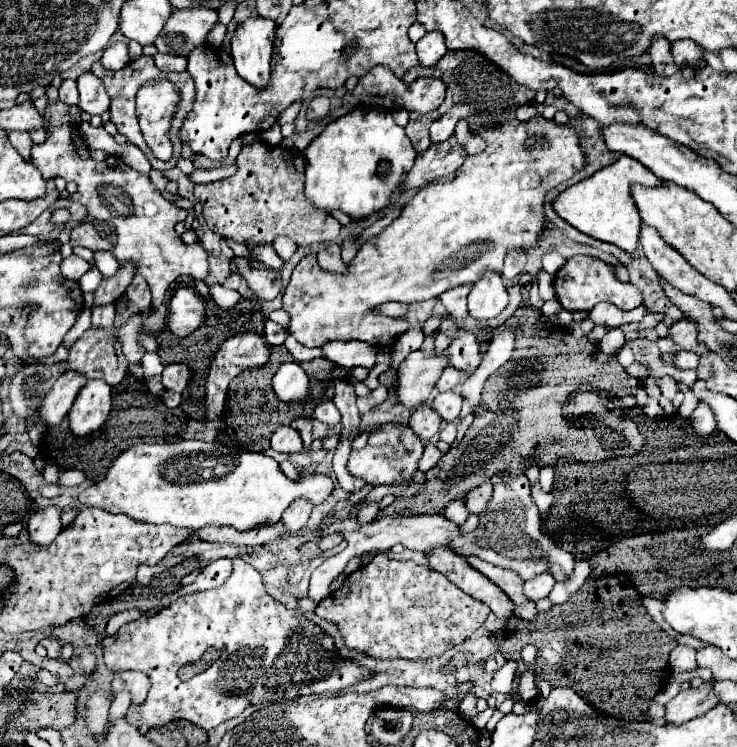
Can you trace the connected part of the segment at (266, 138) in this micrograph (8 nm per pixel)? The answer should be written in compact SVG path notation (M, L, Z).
M274 124L272 128L260 132L260 140L268 146L278 146L280 140L282 140L282 134L280 134L280 124Z

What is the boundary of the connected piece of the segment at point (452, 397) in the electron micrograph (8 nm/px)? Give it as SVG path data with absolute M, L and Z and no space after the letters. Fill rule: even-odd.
M442 392L438 394L432 404L430 404L444 420L452 422L458 414L460 414L460 408L462 408L462 396L458 392Z

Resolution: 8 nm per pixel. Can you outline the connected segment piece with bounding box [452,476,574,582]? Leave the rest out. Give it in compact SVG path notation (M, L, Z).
M526 476L520 478L494 478L494 494L490 506L480 514L478 530L458 536L452 542L456 554L480 556L482 560L516 572L522 580L532 580L538 574L552 574L556 582L564 582L574 570L574 556L562 550L550 534L540 528L540 514L530 496L530 484Z

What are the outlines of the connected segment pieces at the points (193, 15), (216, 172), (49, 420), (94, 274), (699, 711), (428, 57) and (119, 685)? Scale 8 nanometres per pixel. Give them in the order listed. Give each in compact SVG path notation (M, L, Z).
M210 8L174 10L164 32L156 38L156 48L162 54L188 56L196 46L202 46L210 30L218 24L218 12Z
M236 164L229 165L229 166L222 166L219 168L213 169L195 169L190 175L189 178L194 182L194 184L200 183L210 183L216 180L221 180L224 178L228 178L234 175L237 171Z
M64 372L56 384L52 386L52 390L48 392L48 396L44 396L44 400L40 402L38 408L38 420L44 422L46 426L56 426L64 420L64 416L70 412L76 394L80 392L80 388L88 382L88 378L82 372Z
M92 266L92 268L90 268L90 270L80 278L80 288L82 288L84 294L88 294L88 292L94 292L94 290L100 286L100 282L102 282L100 270Z
M704 682L700 688L688 688L680 690L676 698L672 698L666 704L666 724L682 724L684 720L692 720L696 716L702 716L710 708L716 706L718 698L712 694L712 682Z
M426 32L418 42L416 42L416 54L420 58L422 66L434 66L444 54L446 54L446 42L440 32Z
M118 672L114 674L112 680L112 692L114 694L130 692L132 704L142 704L142 700L148 694L148 688L150 688L150 680L142 672Z

